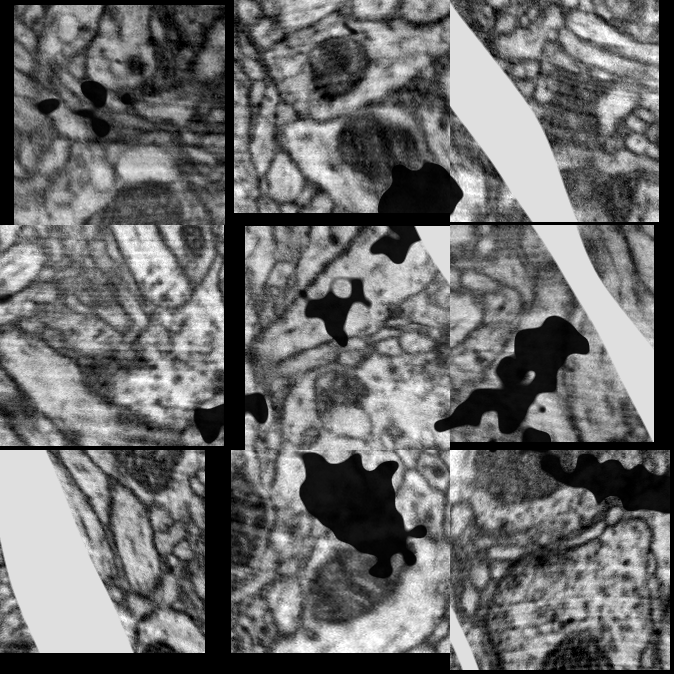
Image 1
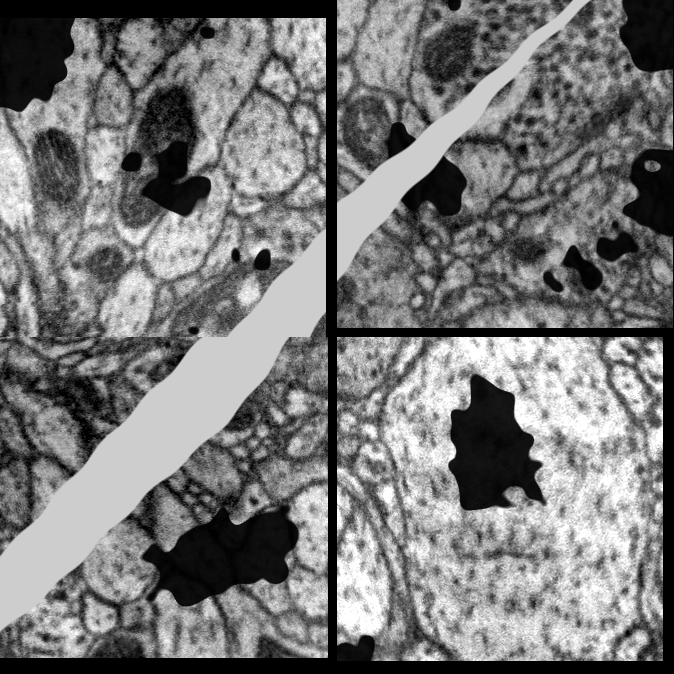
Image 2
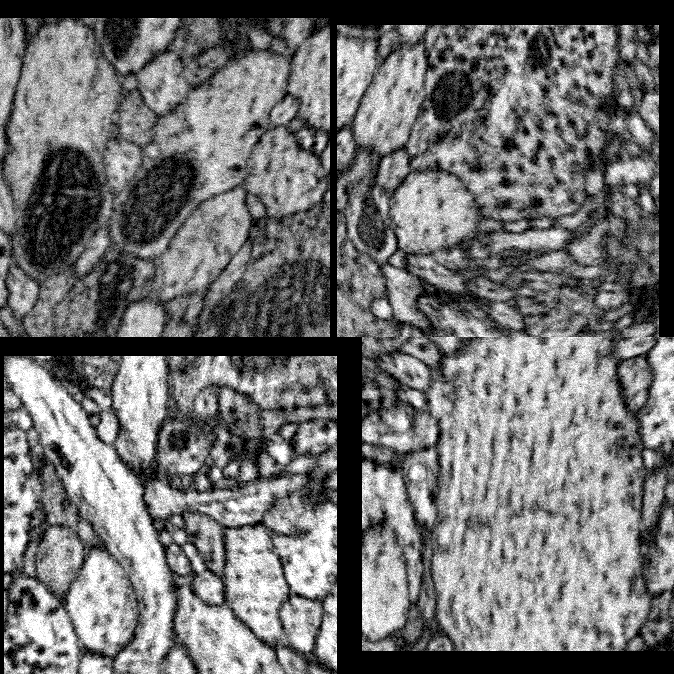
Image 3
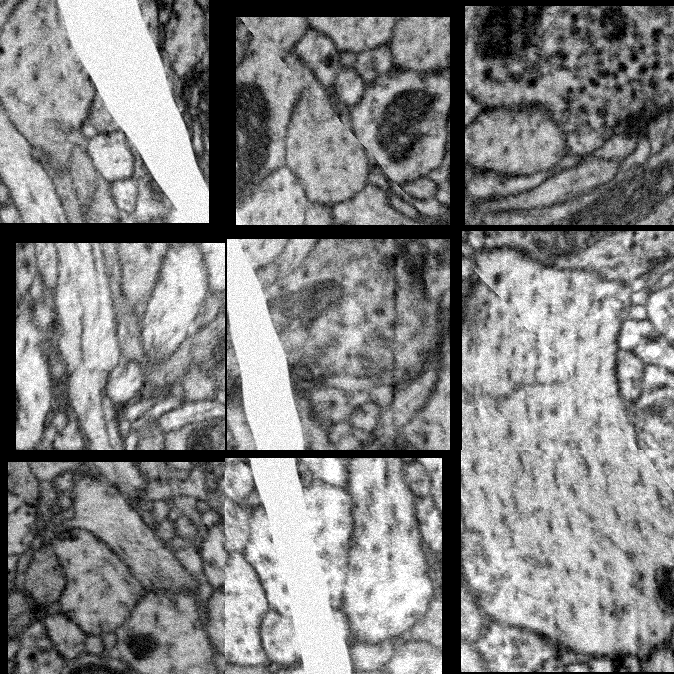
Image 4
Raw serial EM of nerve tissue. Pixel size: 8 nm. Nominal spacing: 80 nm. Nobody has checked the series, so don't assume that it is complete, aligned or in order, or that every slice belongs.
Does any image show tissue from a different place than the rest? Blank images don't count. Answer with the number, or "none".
1

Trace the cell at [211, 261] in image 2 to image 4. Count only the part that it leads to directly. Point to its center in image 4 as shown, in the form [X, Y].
[320, 220]

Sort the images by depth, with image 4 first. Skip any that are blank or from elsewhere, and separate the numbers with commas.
4, 2, 3

